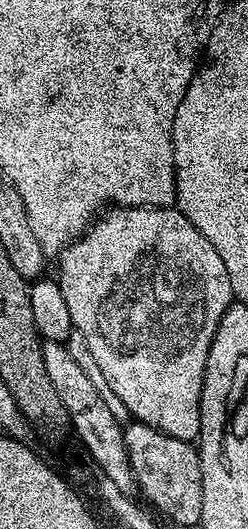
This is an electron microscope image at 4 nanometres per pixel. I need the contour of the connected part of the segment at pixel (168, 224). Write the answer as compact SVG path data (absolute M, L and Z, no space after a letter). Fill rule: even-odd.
M115 205L113 208L107 209L106 212L107 214L102 219L99 217L81 237L71 241L61 251L63 254L62 259L58 262L56 281L64 296L64 304L68 306L71 327L77 333L78 330L82 333L82 342L86 345L91 360L98 365L98 370L102 373L107 388L126 405L128 413L134 414L130 416L160 432L164 432L168 436L187 440L197 439L199 428L198 400L202 395L202 367L204 365L204 338L202 342L202 333L206 330L206 317L210 314L210 301L213 300L214 293L218 289L222 289L224 292L230 290L230 280L226 277L226 270L222 266L222 257L212 248L212 244L208 244L206 237L177 208Z

